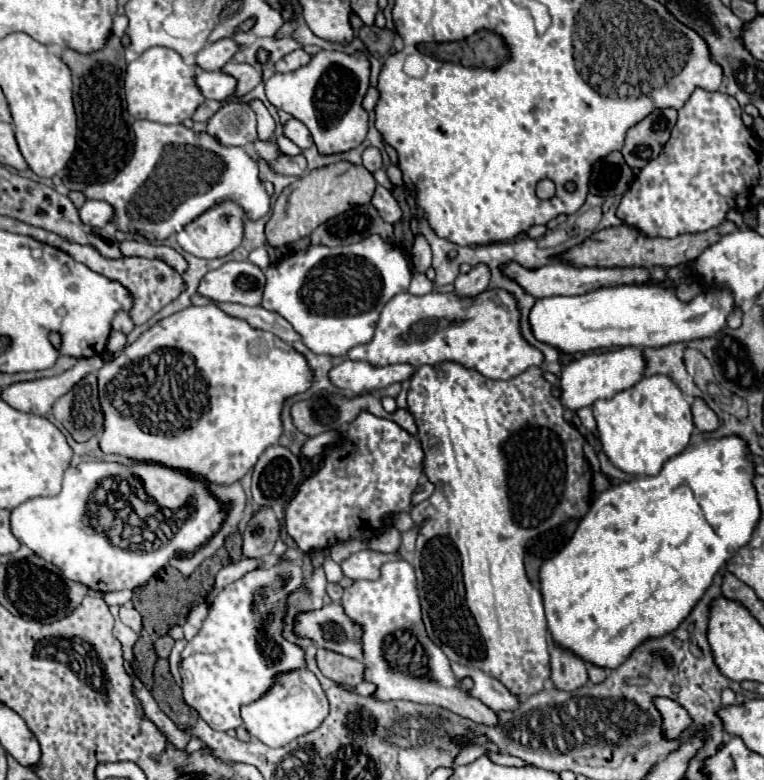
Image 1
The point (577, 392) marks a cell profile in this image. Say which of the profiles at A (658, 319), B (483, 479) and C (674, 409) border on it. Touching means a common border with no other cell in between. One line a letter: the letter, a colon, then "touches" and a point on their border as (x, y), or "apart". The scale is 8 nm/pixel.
A: touches (626, 346)
B: touches (561, 403)
C: touches (618, 391)

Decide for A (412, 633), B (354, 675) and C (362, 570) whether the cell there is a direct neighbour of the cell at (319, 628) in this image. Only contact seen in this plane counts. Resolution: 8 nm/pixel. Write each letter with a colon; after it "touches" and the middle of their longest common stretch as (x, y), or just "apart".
A: touches (354, 623)
B: touches (338, 653)
C: apart

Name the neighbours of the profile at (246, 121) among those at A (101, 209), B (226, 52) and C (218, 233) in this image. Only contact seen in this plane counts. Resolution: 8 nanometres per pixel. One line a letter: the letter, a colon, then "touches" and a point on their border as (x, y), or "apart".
A: apart
B: apart
C: apart

